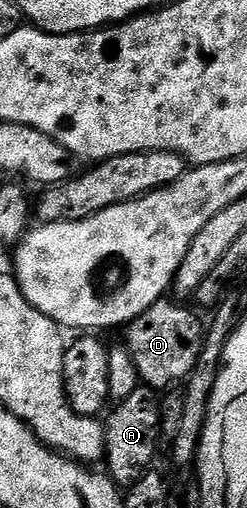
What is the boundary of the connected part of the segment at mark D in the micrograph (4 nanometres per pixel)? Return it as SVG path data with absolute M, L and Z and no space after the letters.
M170 297L156 301L156 305L133 319L124 331L124 346L136 361L142 383L159 393L165 393L177 383L178 386L185 384L192 369L196 369L204 342L204 323L202 327L201 321L188 308L177 307L173 301Z

